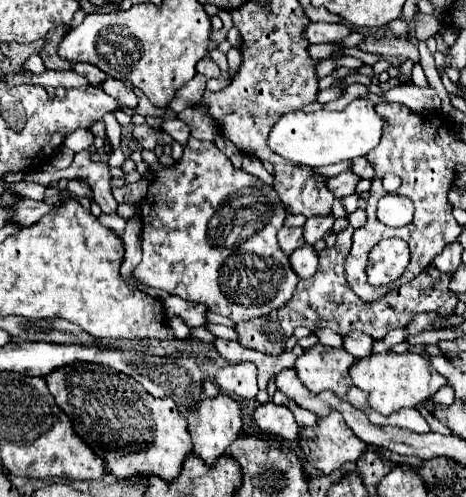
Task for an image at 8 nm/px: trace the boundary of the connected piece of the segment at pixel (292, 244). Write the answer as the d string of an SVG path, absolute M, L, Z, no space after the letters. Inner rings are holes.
M283 227L277 233L277 241L279 241L279 247L283 249L283 253L291 255L295 249L299 249L299 247L305 245L305 241L303 241L303 229L301 227Z

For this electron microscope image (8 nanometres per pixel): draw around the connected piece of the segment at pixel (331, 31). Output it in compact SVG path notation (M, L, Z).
M309 23L303 39L309 43L331 43L337 39L343 39L351 33L347 25L331 25L331 23Z

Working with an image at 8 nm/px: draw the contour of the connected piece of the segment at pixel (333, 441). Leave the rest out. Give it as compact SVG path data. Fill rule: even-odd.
M339 413L319 419L317 427L301 429L301 449L305 451L307 461L319 469L323 475L329 475L341 469L347 461L357 461L367 443L359 441Z

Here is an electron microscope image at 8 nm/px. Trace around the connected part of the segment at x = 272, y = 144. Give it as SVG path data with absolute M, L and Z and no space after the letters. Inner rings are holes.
M355 99L343 111L321 109L313 113L305 113L305 111L285 113L273 125L267 145L273 153L281 155L291 163L305 167L321 167L367 155L379 143L383 127L385 127L385 119L375 113L373 103L365 99Z

